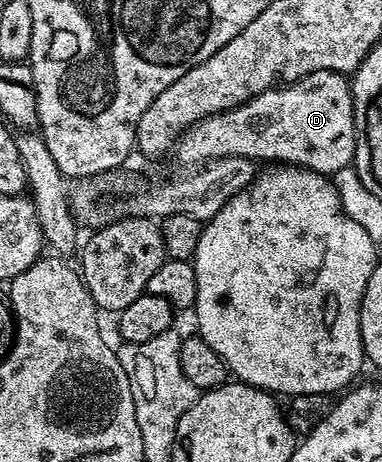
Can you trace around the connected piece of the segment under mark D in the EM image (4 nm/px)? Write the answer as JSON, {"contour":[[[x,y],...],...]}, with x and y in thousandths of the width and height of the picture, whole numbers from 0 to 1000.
{"contour":[[[872,149],[822,154],[791,171],[741,188],[715,188],[657,210],[610,236],[550,249],[518,266],[492,273],[471,290],[455,333],[482,361],[521,361],[537,348],[584,340],[641,340],[673,353],[741,353],[785,357],[827,374],[874,379],[890,366],[908,366],[924,355],[932,318],[932,268],[921,247],[921,188],[914,169]]]}

